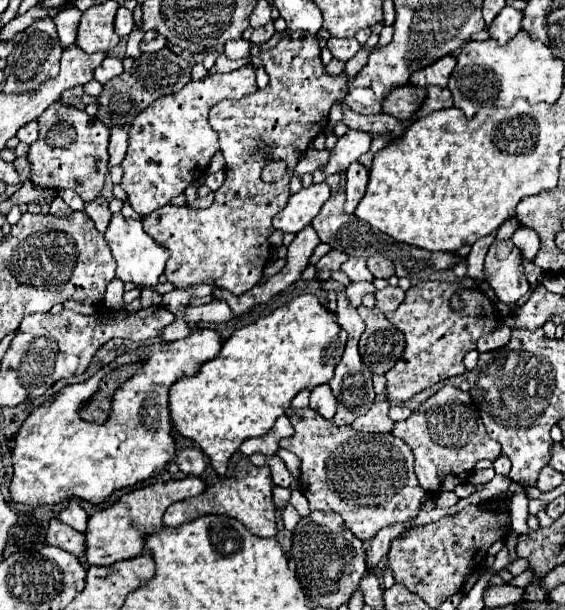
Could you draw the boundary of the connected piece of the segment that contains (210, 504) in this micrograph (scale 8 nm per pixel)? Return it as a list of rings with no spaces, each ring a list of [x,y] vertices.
[[[243,459],[237,465],[237,469],[233,471],[233,477],[209,487],[209,491],[205,491],[199,497],[173,503],[173,507],[167,509],[163,523],[167,527],[179,527],[179,525],[193,521],[201,515],[229,515],[229,517],[241,521],[257,537],[275,537],[277,535],[277,521],[275,521],[277,509],[273,505],[271,489],[273,489],[273,481],[269,475],[269,467],[267,465],[255,467],[247,459]]]

